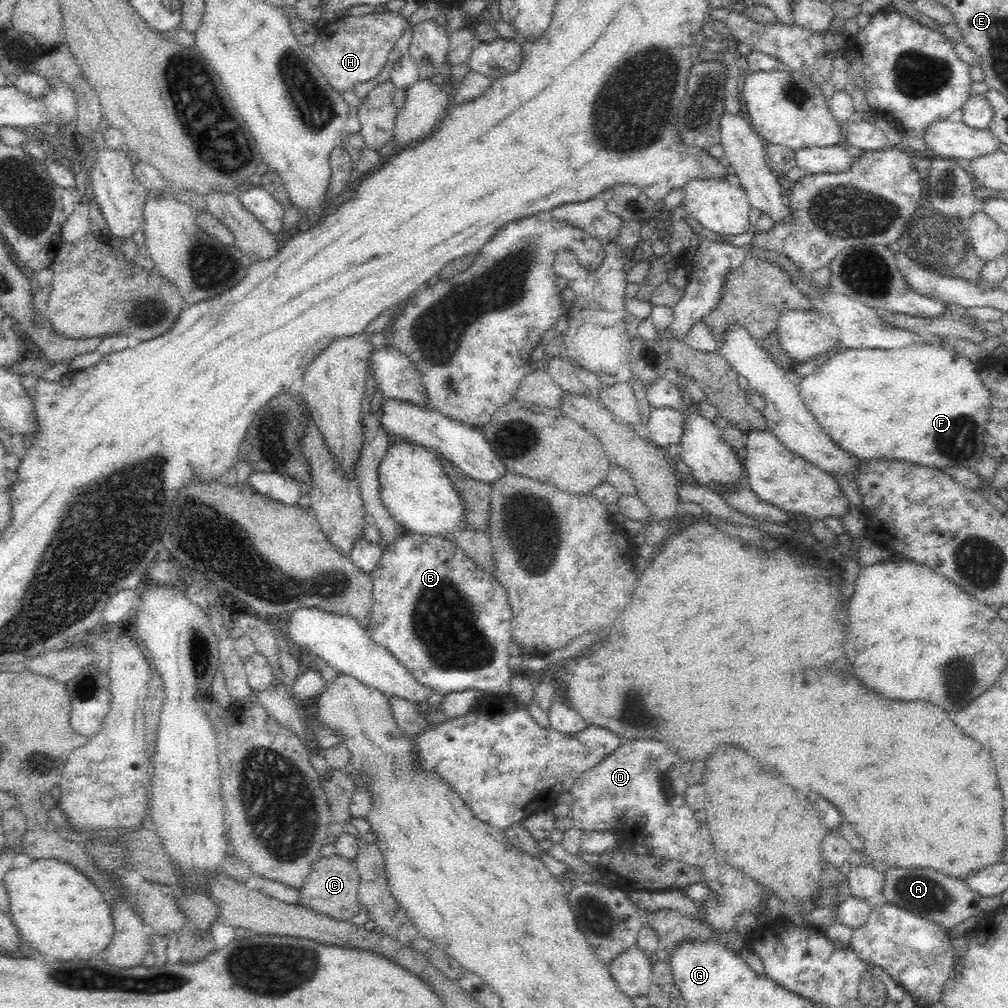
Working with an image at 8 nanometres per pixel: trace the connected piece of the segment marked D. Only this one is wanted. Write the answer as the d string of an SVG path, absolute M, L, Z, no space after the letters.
M624 739L622 746L618 746L612 754L609 754L596 766L582 773L574 783L571 790L573 803L568 816L567 826L581 832L596 830L597 832L616 832L623 840L631 841L640 846L645 846L646 855L656 858L664 858L670 861L680 861L688 866L698 868L703 874L700 883L713 891L714 894L702 902L705 910L704 920L718 932L729 932L733 929L737 919L745 912L758 914L766 908L768 919L789 918L798 925L804 924L805 917L796 913L794 906L778 900L778 897L765 894L748 876L732 868L726 858L714 849L712 838L708 835L707 825L697 822L697 813L692 811L685 801L685 792L688 784L682 774L684 766L678 758L678 754L670 752L670 749L656 739Z

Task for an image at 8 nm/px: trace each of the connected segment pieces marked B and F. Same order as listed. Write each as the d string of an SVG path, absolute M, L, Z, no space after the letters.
M407 532L404 536L398 537L396 542L388 545L382 551L380 564L372 570L371 575L373 578L373 614L371 615L368 626L365 627L368 637L378 644L378 646L388 649L390 654L412 673L412 677L418 683L430 687L433 692L443 695L449 692L468 689L474 689L482 693L509 692L510 678L512 676L509 667L509 659L511 658L509 644L512 641L511 620L513 615L510 603L508 603L506 589L488 571L484 571L484 569L480 569L478 565L474 564L456 542L449 542L442 536L419 535Z
M939 344L937 345L911 345L904 346L900 349L891 350L868 350L868 348L856 348L856 350L846 350L842 354L842 350L832 352L822 366L818 366L814 370L814 374L806 376L799 384L799 393L802 401L808 407L808 411L812 413L822 430L840 447L846 450L848 454L859 460L870 460L876 458L878 460L906 460L914 464L922 466L929 466L934 469L944 469L946 466L959 466L968 469L974 469L981 461L985 452L985 426L989 420L990 410L992 410L992 397L990 391L986 388L982 379L980 379L980 372L978 370L979 364L970 362L965 356L955 350L946 350Z

